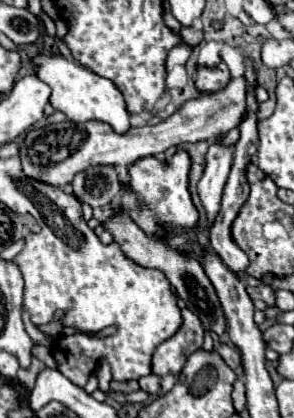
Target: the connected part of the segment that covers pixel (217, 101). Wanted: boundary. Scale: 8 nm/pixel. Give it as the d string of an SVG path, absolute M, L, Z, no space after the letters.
M245 79L229 81L221 91L187 101L175 115L161 121L159 125L129 127L127 133L115 133L109 123L103 121L61 121L43 127L33 127L27 131L21 147L19 159L23 173L41 183L63 187L73 181L73 177L87 167L95 165L129 165L145 155L157 155L169 147L195 141L215 141L227 135L229 129L237 127L245 115Z

